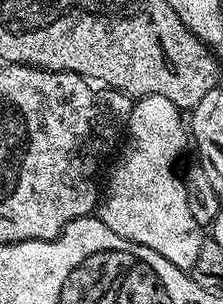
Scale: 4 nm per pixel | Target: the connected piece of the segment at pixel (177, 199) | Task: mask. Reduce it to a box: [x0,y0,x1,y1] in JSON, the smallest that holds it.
[99,93,203,271]

